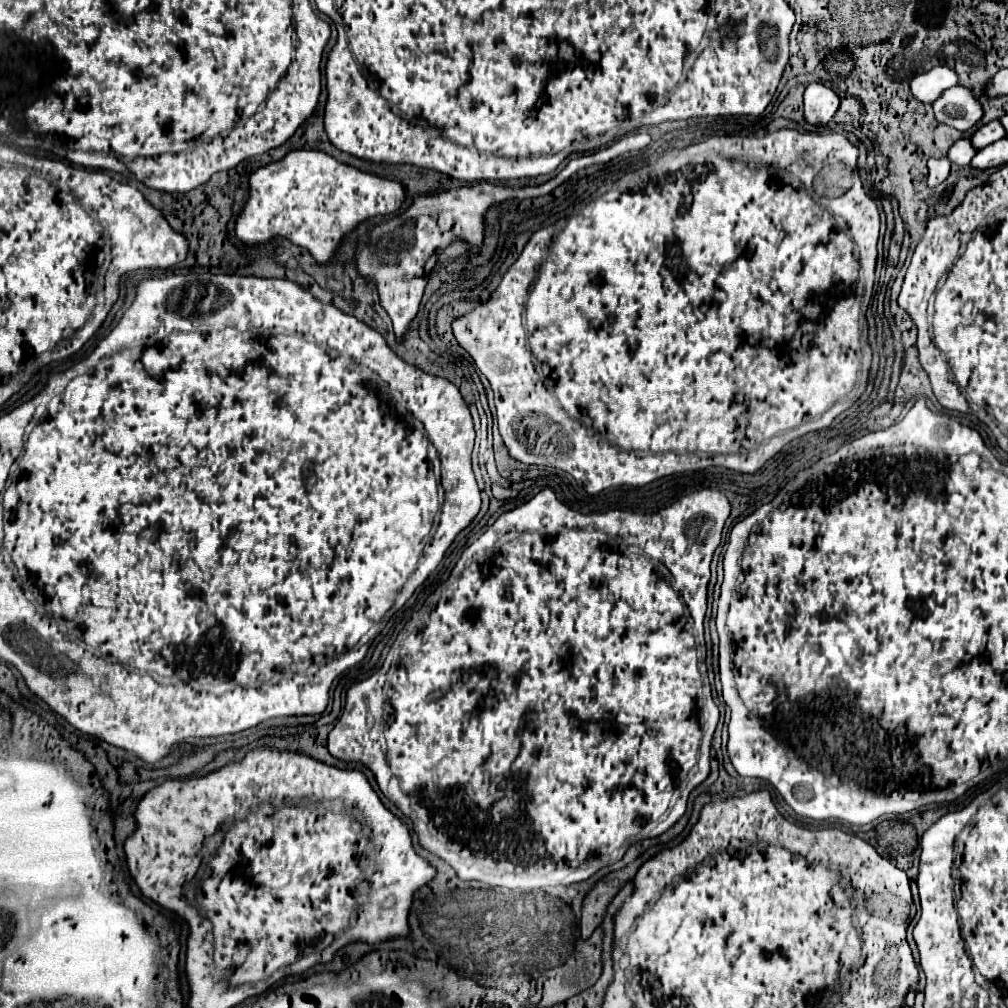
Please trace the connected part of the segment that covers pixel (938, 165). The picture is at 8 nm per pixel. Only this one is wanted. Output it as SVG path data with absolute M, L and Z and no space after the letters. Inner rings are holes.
M930 158L928 160L928 186L934 188L942 184L950 174L950 160L948 158Z

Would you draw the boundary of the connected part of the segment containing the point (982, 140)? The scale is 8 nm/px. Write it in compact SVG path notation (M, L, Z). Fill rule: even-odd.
M992 120L992 122L988 122L986 126L982 126L982 128L978 128L978 130L974 132L972 142L974 142L974 146L978 146L978 148L986 148L988 144L992 144L992 142L996 142L996 140L1002 140L1004 136L1006 136L1004 126L1002 126L998 120Z

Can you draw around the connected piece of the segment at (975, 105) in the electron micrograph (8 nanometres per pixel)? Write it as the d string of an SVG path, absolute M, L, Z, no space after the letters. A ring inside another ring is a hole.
M954 86L932 104L936 120L948 124L956 130L970 130L974 128L980 118L984 116L982 104L978 102L976 94L966 86Z

